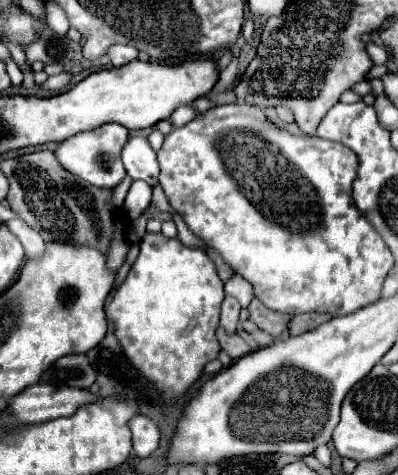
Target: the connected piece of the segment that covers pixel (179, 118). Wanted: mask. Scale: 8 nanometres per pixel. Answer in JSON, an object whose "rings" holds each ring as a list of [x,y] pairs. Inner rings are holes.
{"rings":[[[180,106],[170,114],[170,122],[174,128],[188,124],[192,118],[196,118],[196,110],[192,106]]]}

